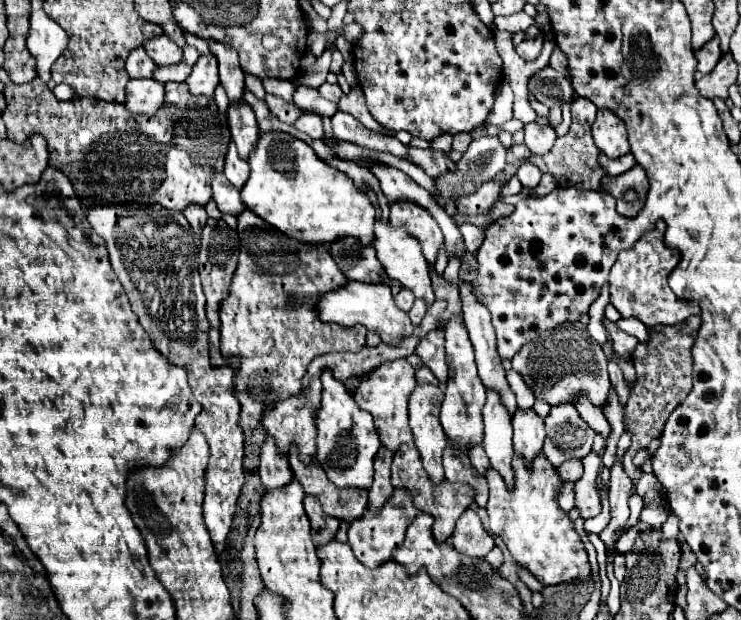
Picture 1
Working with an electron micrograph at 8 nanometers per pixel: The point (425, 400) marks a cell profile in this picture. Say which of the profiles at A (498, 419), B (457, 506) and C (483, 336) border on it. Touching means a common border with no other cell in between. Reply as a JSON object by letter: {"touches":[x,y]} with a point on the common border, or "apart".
{"A":"apart","B":{"touches":[424,467]},"C":"apart"}

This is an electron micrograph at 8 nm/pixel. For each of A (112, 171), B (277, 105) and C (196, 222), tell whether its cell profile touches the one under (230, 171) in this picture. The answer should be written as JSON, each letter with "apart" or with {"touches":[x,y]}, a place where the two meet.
{"A":{"touches":[225,156]},"B":"apart","C":"apart"}

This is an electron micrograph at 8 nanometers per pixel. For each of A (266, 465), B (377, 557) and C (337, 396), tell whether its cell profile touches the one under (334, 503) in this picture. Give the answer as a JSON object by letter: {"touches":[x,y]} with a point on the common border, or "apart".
{"A":{"touches":[290,465]},"B":{"touches":[359,516]},"C":{"touches":[334,482]}}

